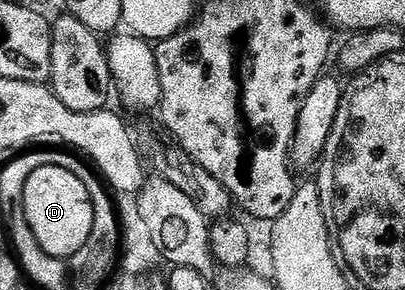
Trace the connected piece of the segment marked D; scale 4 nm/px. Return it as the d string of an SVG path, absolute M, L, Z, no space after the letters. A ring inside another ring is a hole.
M47 164L29 171L28 181L24 187L24 217L28 219L30 230L38 242L38 246L48 256L56 256L67 261L82 246L86 246L86 238L90 238L90 230L94 230L94 206L90 202L90 190L82 186L70 170L62 166Z

